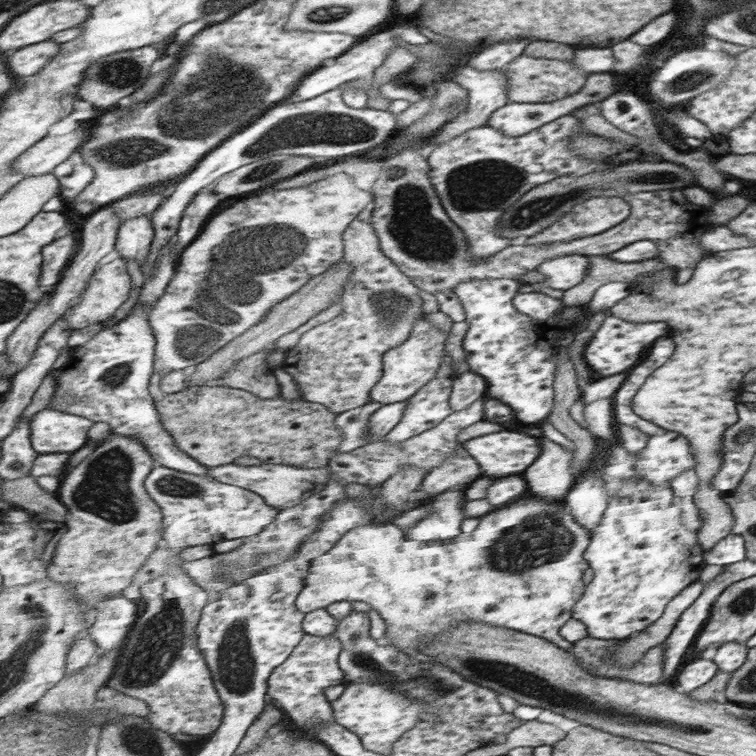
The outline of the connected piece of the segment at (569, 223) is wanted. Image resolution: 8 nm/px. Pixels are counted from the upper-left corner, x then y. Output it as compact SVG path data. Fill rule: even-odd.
M614 197L594 198L577 205L560 221L542 233L520 240L524 245L543 245L556 242L574 241L584 236L600 234L630 216L630 204Z

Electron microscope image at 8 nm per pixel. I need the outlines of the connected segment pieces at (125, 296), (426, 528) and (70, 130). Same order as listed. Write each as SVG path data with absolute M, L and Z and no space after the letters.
M118 258L110 264L106 264L102 270L97 270L89 281L89 286L84 291L85 296L80 297L78 304L68 312L65 320L75 329L88 328L94 324L104 324L110 318L114 318L120 308L130 300L130 292L132 292L132 276L128 272L127 259Z
M450 489L431 497L428 504L424 504L430 508L426 517L416 521L403 533L408 540L418 542L452 540L460 534L460 524L464 519L460 510L464 504L463 489Z
M84 101L82 106L72 113L72 116L67 116L62 122L55 124L44 140L38 142L36 146L33 146L21 158L18 158L13 172L23 175L25 179L54 173L58 166L68 161L74 153L81 151L82 145L86 141L90 141L94 126L98 124L98 116L104 116L104 114L106 112L96 110L96 106L92 102Z

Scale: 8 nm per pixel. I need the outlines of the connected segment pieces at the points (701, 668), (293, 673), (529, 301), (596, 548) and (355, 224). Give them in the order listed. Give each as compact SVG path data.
M704 658L694 660L694 662L686 664L686 666L674 676L674 690L690 694L696 690L696 688L706 685L706 682L710 681L718 670L712 660L704 660Z
M306 632L291 657L271 674L267 682L267 697L309 735L314 732L316 723L334 722L334 711L327 700L326 690L345 682L339 666L341 653L342 644L335 635L320 637Z
M536 291L528 292L528 294L518 292L513 299L513 306L516 311L534 317L538 321L550 319L558 310L564 310L560 300Z
M636 480L636 482L622 482L620 490L616 496L609 499L606 510L602 514L600 524L594 528L594 534L591 535L591 544L588 545L588 562L590 568L594 570L594 577L589 582L589 586L584 591L584 596L580 597L579 602L575 605L575 618L586 625L587 636L598 638L600 640L612 640L630 638L635 633L640 633L644 629L650 628L651 624L656 622L658 618L663 616L664 609L668 602L678 595L682 589L691 585L692 582L699 580L702 576L701 567L704 565L704 550L699 544L700 525L703 519L700 518L699 507L696 506L693 496L678 498L675 491L672 490L670 483L662 484L662 486L654 486L648 480Z
M355 219L343 235L343 243L346 245L346 256L342 260L354 269L340 294L342 314L306 331L297 345L287 351L281 366L287 373L292 374L301 398L324 405L337 415L368 404L371 400L371 390L383 376L384 353L408 340L416 320L424 317L419 287L380 249L381 240L372 224Z

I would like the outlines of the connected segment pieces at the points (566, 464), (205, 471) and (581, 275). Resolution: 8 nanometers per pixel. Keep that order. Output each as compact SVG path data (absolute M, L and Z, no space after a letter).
M544 435L537 438L541 442L542 452L538 460L522 473L528 483L529 494L544 502L564 503L575 480L572 470L574 450L566 450Z
M138 302L131 313L117 325L103 329L86 344L72 349L71 360L64 366L62 378L57 380L54 408L68 413L84 415L86 418L94 419L97 423L110 423L114 433L136 436L140 440L139 442L143 443L143 446L146 446L150 454L154 456L158 466L167 466L185 473L214 478L209 467L179 448L176 437L162 422L162 413L160 413L158 404L152 396L150 386L152 386L152 376L157 372L156 348L159 342L150 318L153 308L145 308L145 304Z
M580 254L558 256L558 258L542 262L536 269L540 273L544 273L545 282L547 282L548 286L565 291L572 288L572 286L576 286L576 284L580 284L586 278L588 258Z

